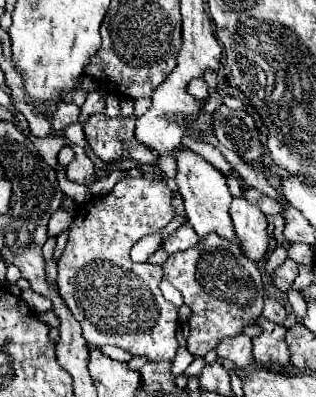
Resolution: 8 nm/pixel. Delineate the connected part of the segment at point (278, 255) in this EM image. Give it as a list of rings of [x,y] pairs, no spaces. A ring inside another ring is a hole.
[[[278,245],[267,260],[266,273],[271,276],[286,258],[287,250],[282,245]]]

